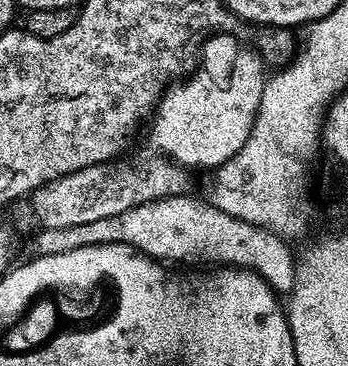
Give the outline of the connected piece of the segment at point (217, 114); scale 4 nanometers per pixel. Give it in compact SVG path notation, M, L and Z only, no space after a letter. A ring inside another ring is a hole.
M212 34L204 42L201 62L194 74L168 87L153 111L155 143L159 146L156 148L182 166L193 169L194 167L214 169L233 158L245 145L255 124L255 116L259 114L259 102L265 82L264 60L258 50L250 51L241 40L234 39L231 35L219 34Z

